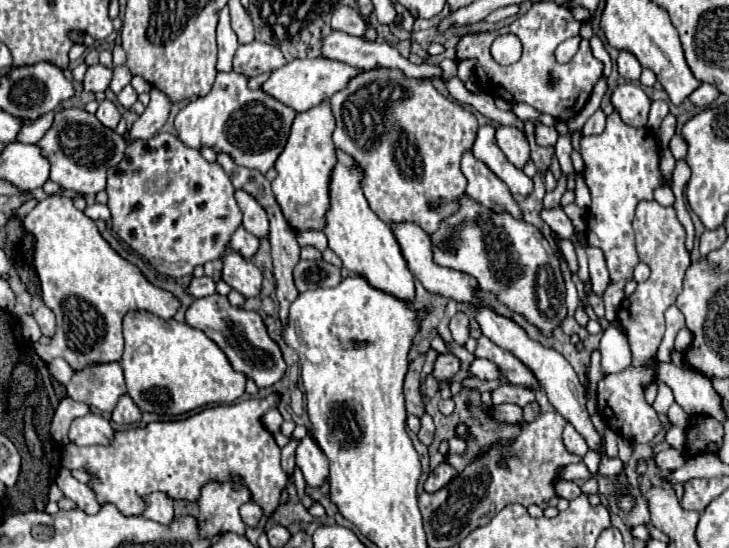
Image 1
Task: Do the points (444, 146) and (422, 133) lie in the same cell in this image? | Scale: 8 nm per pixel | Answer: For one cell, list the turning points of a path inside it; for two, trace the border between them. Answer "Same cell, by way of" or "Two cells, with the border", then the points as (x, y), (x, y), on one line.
Same cell, by way of (433, 138)

